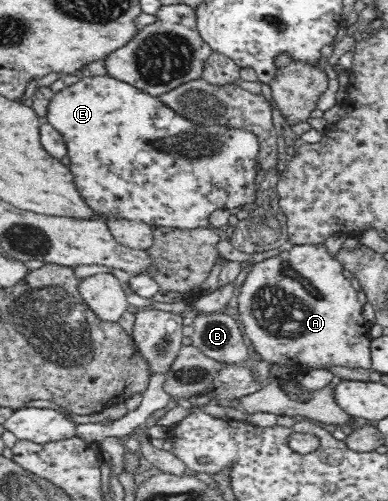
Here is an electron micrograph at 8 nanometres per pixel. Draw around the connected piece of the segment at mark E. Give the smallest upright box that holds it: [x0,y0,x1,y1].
[45,75,259,229]

